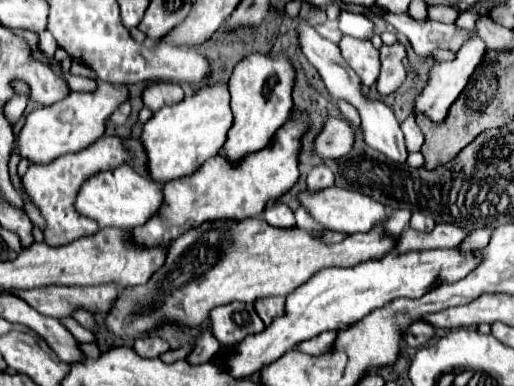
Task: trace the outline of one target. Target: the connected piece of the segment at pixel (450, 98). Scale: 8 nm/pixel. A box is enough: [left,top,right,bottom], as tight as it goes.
[414,38,488,122]

